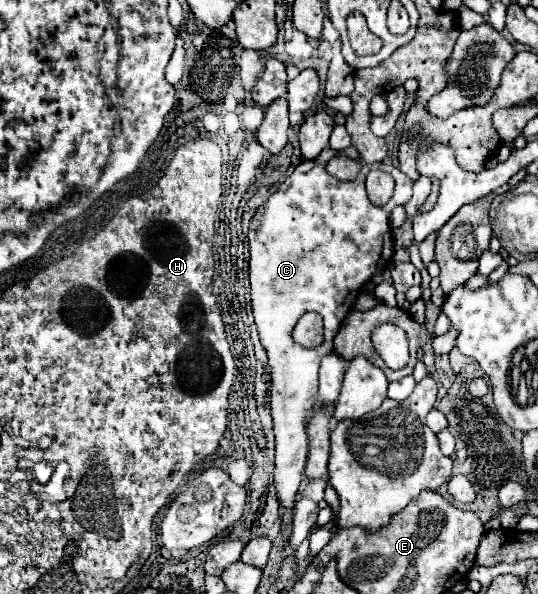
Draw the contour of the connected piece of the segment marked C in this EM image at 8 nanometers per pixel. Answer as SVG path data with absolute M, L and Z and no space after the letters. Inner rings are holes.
M330 147L324 149L314 161L310 169L302 167L302 163L294 169L290 177L278 187L276 193L268 197L266 203L262 203L256 213L250 219L248 227L248 247L250 247L250 261L248 261L248 273L250 273L250 297L252 297L252 313L256 319L256 329L262 347L268 355L270 365L270 413L272 413L272 427L274 427L274 441L276 441L276 467L274 467L274 485L276 495L280 503L280 517L282 517L282 539L284 543L292 535L292 515L294 515L294 503L298 497L300 481L304 475L304 465L308 459L308 435L306 425L312 419L312 411L316 405L316 391L318 391L318 367L324 355L332 351L332 339L342 323L342 319L352 311L354 299L360 295L364 285L370 281L370 277L378 269L386 269L392 263L394 257L394 237L390 229L390 213L396 205L406 205L412 197L412 181L394 165L388 163L374 163L374 165L362 165L358 177L350 183L338 181L332 177L324 165L336 157L338 151L332 151ZM372 169L384 169L390 173L396 181L396 189L392 199L384 207L376 207L366 197L366 175ZM314 311L324 321L324 343L316 349L306 349L298 345L292 339L292 329L298 323L298 319Z

